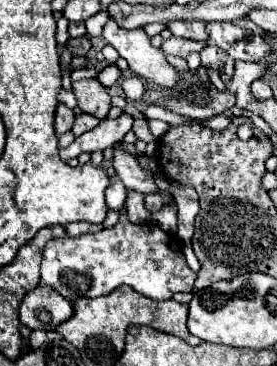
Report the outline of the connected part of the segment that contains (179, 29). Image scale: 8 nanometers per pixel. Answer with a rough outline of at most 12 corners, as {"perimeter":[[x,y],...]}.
{"perimeter":[[171,22],[173,36],[209,42],[203,22]]}

